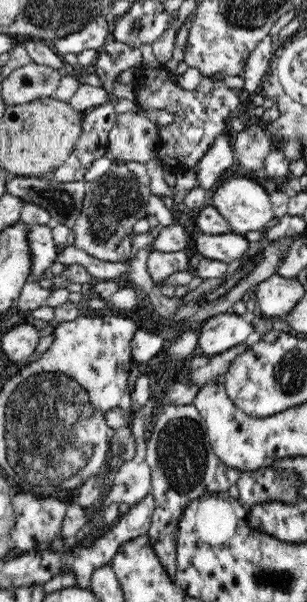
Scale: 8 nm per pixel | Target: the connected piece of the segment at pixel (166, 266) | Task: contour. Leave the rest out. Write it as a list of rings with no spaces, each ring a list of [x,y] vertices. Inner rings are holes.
[[[152,249],[147,259],[147,270],[154,283],[161,287],[160,283],[166,277],[176,273],[176,271],[184,271],[189,269],[188,256],[184,250],[164,253]]]

